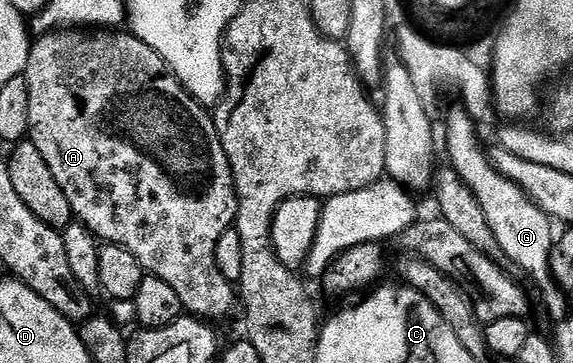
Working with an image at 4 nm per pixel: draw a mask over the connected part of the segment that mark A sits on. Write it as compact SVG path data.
M63 27L57 31L39 36L37 40L30 46L30 54L28 55L28 63L26 64L25 79L28 83L28 119L30 120L30 131L28 140L36 146L40 155L44 155L44 163L48 163L48 167L52 170L52 176L56 179L56 183L60 183L60 191L64 191L64 195L68 195L68 203L72 203L72 211L75 218L86 225L93 231L94 236L98 238L99 242L109 243L112 245L119 245L128 251L132 251L132 255L136 255L136 259L140 262L143 270L149 276L159 277L164 279L164 283L168 283L168 287L172 287L172 291L176 291L177 297L180 298L183 310L191 317L197 317L207 323L219 323L230 312L233 311L234 305L236 309L236 289L235 286L228 279L224 279L224 275L220 275L220 267L216 267L216 243L220 243L220 235L224 235L224 231L228 231L238 220L238 195L234 192L234 176L230 170L228 159L224 155L224 149L218 138L218 132L214 126L211 114L193 97L192 94L186 92L182 88L182 84L178 82L177 77L171 73L170 68L166 66L166 61L160 55L156 55L156 51L152 51L152 47L148 47L148 43L144 43L138 37L134 36L129 31L83 31L78 27Z

